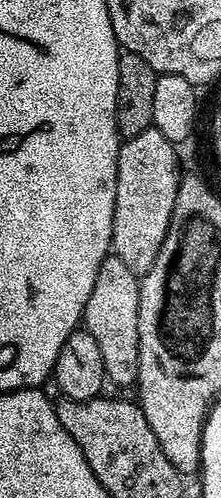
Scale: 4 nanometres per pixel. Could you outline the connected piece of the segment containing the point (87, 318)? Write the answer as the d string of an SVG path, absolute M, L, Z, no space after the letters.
M108 255L100 262L100 271L96 274L96 282L92 286L92 294L88 297L88 306L84 306L82 324L92 338L96 338L96 346L100 350L100 358L104 358L104 370L107 381L118 388L137 385L138 367L140 366L140 326L138 311L140 310L140 277L132 274L124 262L116 255Z

